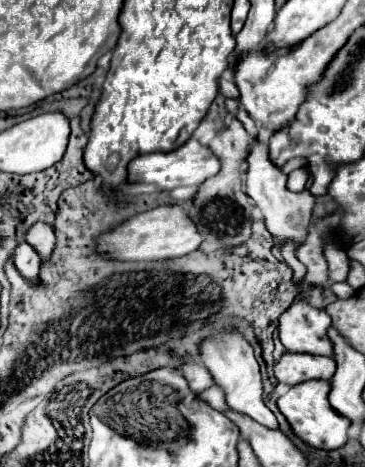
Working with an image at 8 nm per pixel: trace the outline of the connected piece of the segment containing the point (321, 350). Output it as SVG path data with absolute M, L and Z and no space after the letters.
M299 292L291 306L279 316L279 338L287 352L307 352L331 356L333 346L327 336L331 320L325 310L311 306Z

